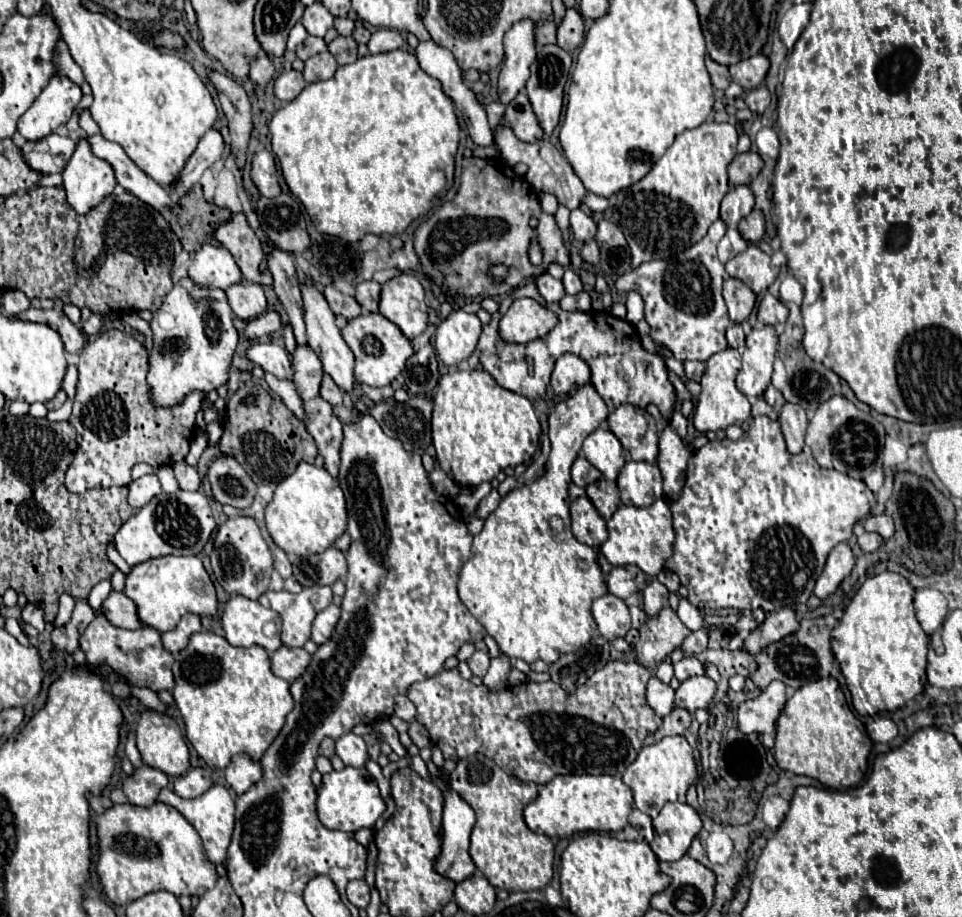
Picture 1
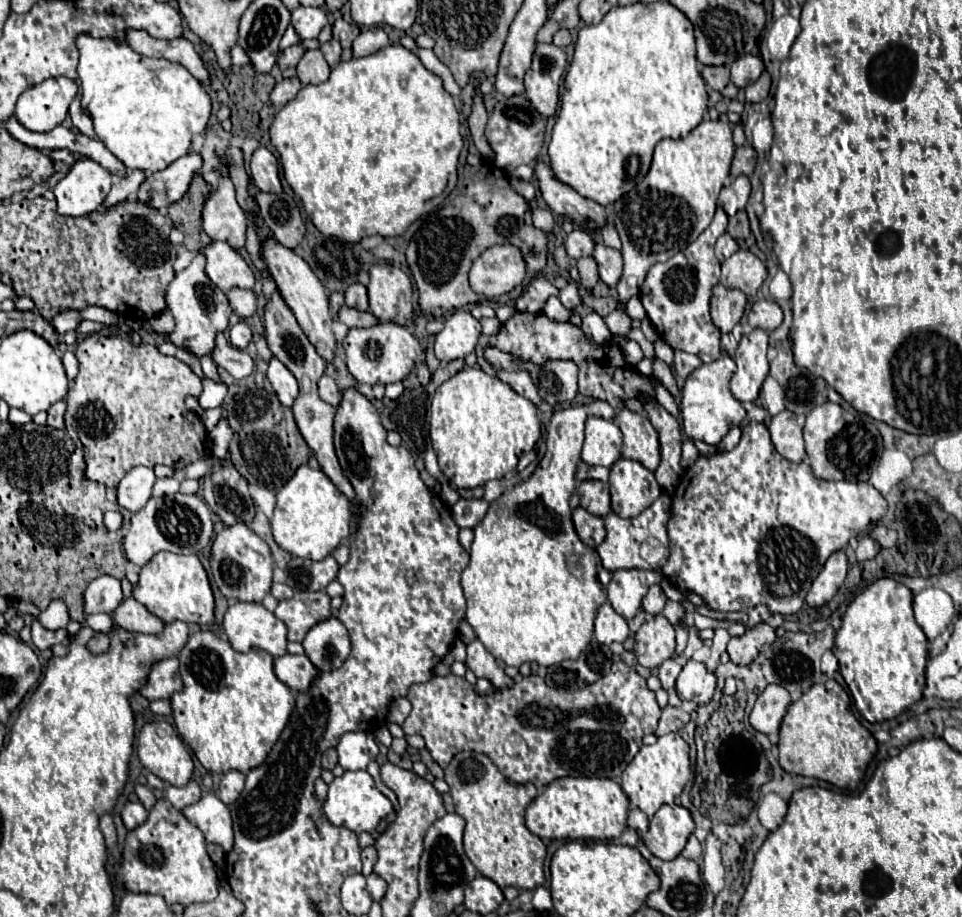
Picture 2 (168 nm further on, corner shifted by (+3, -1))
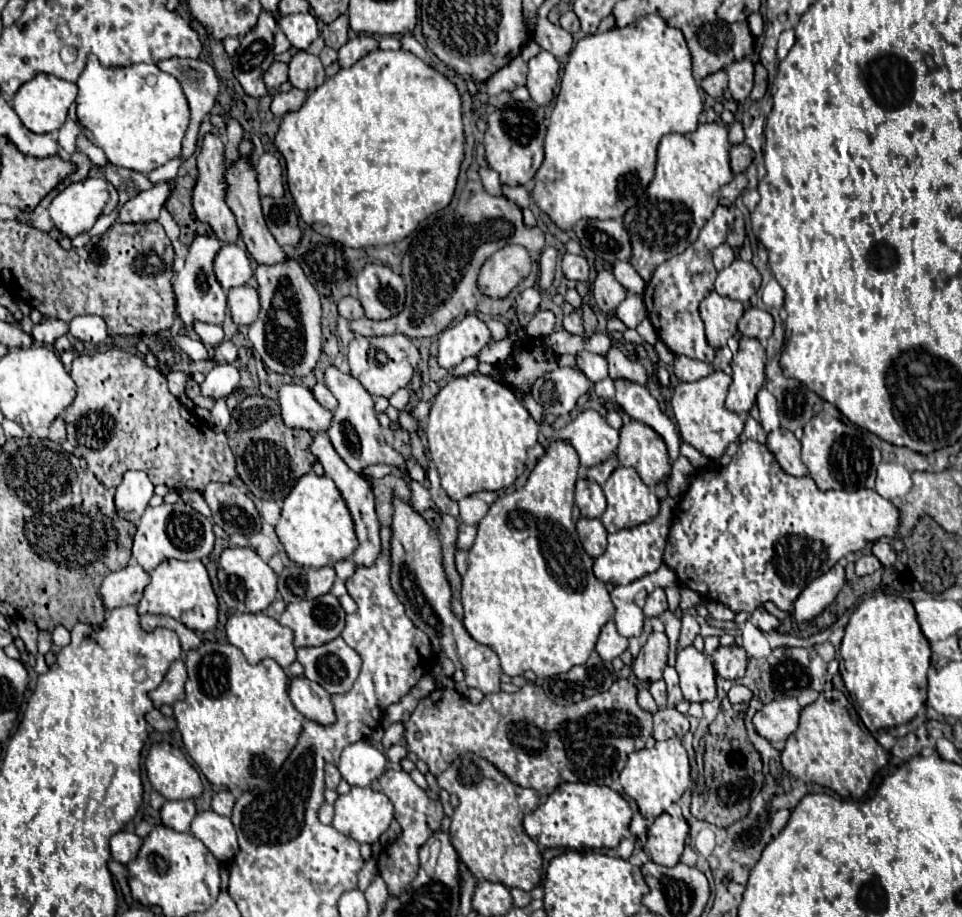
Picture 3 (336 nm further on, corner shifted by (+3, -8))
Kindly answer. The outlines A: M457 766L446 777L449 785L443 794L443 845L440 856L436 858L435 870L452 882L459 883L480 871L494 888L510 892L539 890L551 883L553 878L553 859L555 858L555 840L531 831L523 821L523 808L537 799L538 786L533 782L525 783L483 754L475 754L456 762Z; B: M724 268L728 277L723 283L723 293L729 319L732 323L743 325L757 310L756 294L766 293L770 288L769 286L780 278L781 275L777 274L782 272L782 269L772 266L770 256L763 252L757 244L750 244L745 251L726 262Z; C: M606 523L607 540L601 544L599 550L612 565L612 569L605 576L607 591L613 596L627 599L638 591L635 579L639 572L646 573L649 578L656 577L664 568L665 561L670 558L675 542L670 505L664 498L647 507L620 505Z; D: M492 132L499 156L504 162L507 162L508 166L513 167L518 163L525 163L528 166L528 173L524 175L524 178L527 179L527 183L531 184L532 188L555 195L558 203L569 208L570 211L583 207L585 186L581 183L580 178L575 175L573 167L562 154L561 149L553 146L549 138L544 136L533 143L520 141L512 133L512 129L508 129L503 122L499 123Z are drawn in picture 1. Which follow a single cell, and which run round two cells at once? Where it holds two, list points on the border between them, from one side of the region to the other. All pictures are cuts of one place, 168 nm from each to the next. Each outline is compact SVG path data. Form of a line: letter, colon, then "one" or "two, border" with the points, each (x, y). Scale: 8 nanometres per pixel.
A: two, border (448, 786), (474, 812), (475, 821), (470, 832), (468, 851), (476, 870)
B: two, border (728, 277), (732, 276), (742, 280), (756, 293)
C: two, border (612, 567), (633, 564), (641, 570)
D: one

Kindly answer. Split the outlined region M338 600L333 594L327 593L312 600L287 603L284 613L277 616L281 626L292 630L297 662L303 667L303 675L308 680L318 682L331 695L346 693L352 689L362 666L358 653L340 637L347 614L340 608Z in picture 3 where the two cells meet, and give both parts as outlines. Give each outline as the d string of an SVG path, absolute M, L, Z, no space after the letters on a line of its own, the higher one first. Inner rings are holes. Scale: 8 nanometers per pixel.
M327 593L312 600L303 599L301 602L287 603L286 610L277 618L281 626L292 630L295 649L320 646L340 637L347 614L340 608L341 605L338 600L339 598L336 598L333 594Z
M342 637L334 638L320 646L297 649L297 662L303 667L304 676L308 680L318 682L329 694L342 694L352 689L354 681L361 672L362 660L358 653L350 648Z

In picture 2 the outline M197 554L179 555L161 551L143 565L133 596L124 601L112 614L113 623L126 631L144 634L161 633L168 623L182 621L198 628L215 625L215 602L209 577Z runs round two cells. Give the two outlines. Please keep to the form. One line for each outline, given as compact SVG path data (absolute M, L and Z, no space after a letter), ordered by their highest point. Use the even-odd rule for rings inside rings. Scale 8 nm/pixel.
M161 551L143 565L138 583L133 585L133 597L142 603L150 613L166 624L182 621L198 628L212 628L215 625L215 602L209 577L197 554L179 555Z
M133 596L124 598L111 617L115 625L135 633L158 634L167 625L160 617L150 613Z

